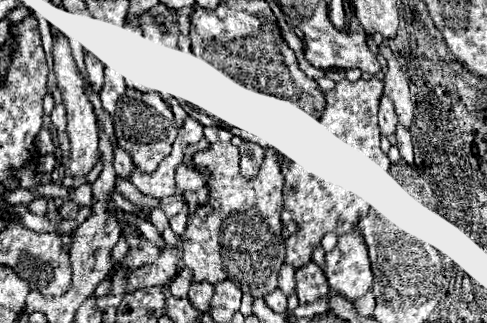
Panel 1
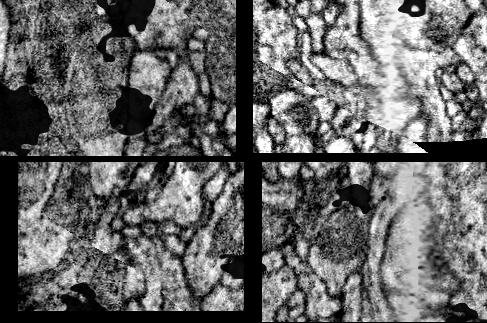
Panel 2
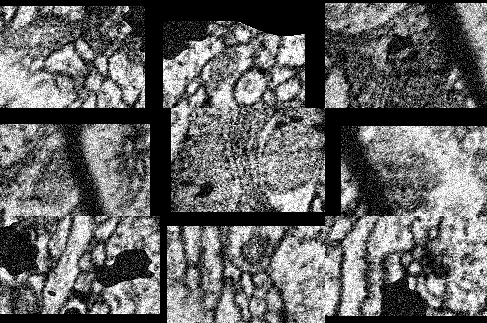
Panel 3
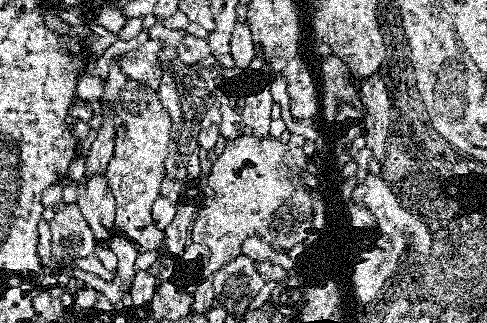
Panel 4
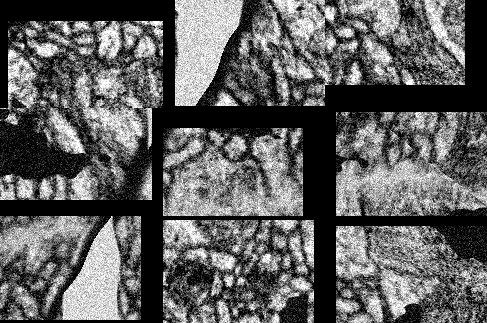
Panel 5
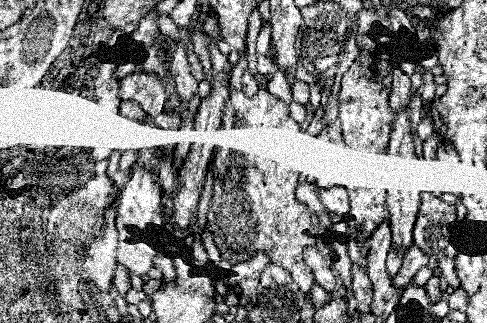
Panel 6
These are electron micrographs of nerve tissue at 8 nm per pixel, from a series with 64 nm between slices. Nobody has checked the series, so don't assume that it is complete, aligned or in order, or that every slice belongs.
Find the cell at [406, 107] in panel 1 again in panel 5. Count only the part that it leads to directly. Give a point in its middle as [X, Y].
[380, 68]

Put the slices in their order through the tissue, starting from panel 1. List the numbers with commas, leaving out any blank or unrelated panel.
1, 2, 3, 5, 6, 4

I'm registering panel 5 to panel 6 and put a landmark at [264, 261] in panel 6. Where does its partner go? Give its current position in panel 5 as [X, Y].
[201, 246]

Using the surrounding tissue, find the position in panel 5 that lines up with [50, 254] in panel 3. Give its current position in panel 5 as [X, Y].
[87, 77]

